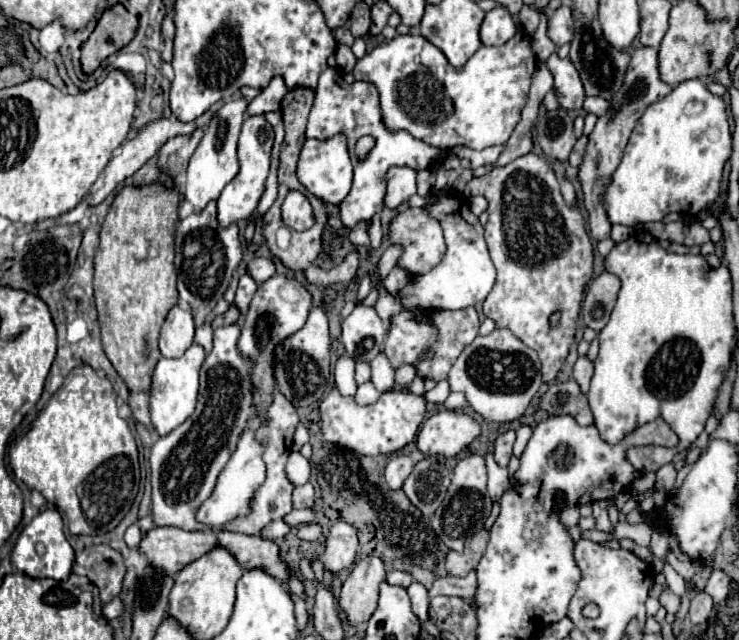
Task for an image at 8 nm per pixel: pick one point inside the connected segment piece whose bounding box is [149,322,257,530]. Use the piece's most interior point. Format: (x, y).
(185, 464)

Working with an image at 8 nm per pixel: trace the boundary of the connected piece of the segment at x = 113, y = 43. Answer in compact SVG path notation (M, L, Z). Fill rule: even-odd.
M123 4L107 8L89 40L81 46L83 72L91 74L105 58L127 46L133 40L137 26L137 16L131 14Z

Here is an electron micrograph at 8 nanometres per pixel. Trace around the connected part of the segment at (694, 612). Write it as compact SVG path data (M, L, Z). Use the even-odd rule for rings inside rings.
M701 592L701 594L697 594L697 596L693 598L693 602L691 602L689 620L691 620L693 624L703 624L703 622L707 622L711 610L713 610L713 600L711 600L711 596L705 594L705 592Z

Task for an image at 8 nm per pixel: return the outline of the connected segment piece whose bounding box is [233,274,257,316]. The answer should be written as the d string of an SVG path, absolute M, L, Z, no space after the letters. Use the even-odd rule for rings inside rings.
M243 274L243 276L239 278L239 288L237 288L235 302L233 302L233 304L239 308L241 316L245 316L245 314L247 314L247 308L249 308L251 300L253 300L253 294L255 294L255 290L257 290L257 284L255 284L255 280L253 280L249 274Z

